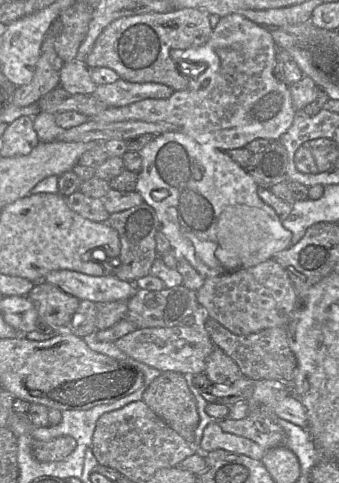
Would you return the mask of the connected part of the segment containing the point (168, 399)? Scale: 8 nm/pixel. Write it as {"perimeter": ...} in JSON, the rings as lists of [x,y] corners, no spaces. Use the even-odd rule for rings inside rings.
{"perimeter":[[[162,372],[147,387],[141,400],[187,442],[193,442],[199,415],[183,374]]]}

